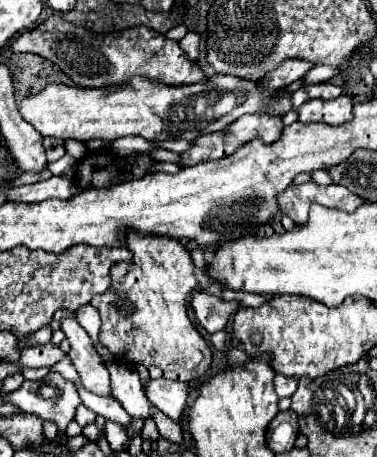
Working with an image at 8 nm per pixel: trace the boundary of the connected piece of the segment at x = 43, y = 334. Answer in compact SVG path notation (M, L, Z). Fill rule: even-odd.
M48 325L46 328L38 330L36 334L32 334L32 336L24 338L24 340L20 340L20 342L18 342L18 348L22 350L26 344L46 344L46 342L50 342L50 338L52 338L52 328Z

